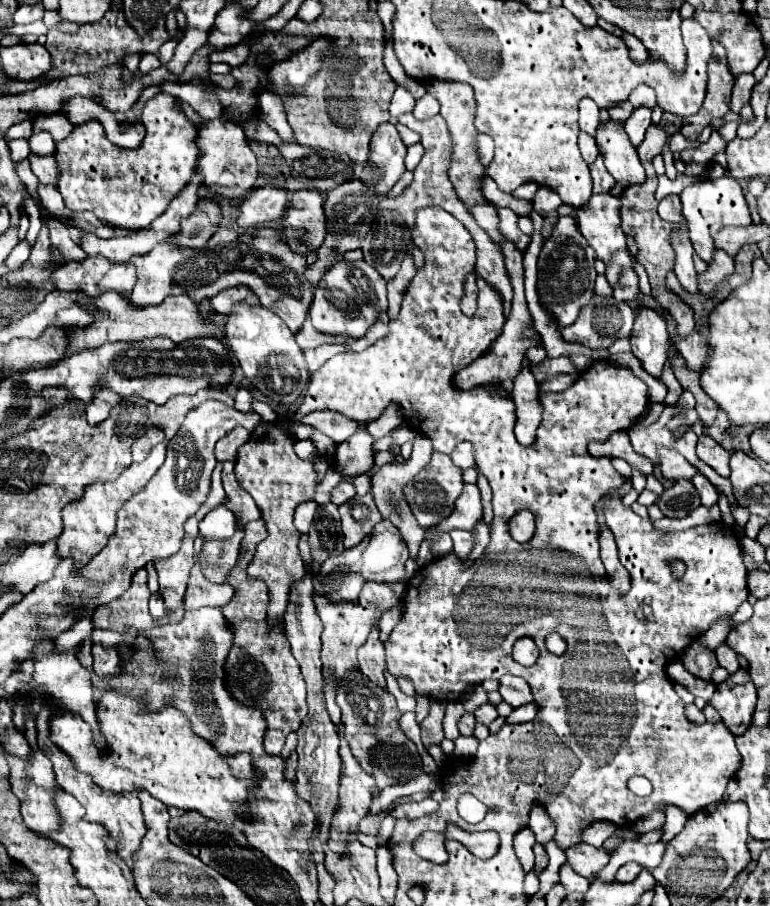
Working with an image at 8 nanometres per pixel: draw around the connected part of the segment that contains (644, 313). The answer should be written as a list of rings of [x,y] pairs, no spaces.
[[[640,308],[634,328],[632,328],[632,354],[642,362],[642,368],[652,374],[654,378],[660,378],[662,368],[668,360],[668,328],[662,316],[658,316],[654,310]]]

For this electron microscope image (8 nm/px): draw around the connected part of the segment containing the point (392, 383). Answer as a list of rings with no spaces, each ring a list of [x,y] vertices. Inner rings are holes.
[[[430,206],[430,208],[422,208],[422,210],[418,210],[416,224],[414,224],[414,232],[412,232],[412,240],[414,240],[414,244],[422,250],[422,254],[424,254],[424,258],[426,258],[426,266],[424,266],[422,270],[418,270],[418,272],[416,272],[416,276],[410,280],[410,284],[408,284],[408,288],[406,288],[406,292],[404,292],[404,300],[402,300],[400,314],[398,314],[398,318],[396,318],[396,320],[392,320],[392,322],[390,322],[390,334],[388,334],[386,338],[378,340],[376,344],[372,344],[370,348],[366,348],[364,352],[358,352],[358,354],[338,354],[338,356],[330,358],[322,368],[318,368],[318,370],[310,376],[310,384],[308,384],[308,390],[306,390],[304,402],[296,408],[296,416],[292,418],[292,422],[294,422],[294,424],[300,424],[302,416],[306,416],[306,414],[310,414],[310,412],[314,412],[314,410],[326,410],[326,408],[330,408],[330,410],[342,412],[342,414],[346,414],[346,416],[350,416],[350,418],[360,420],[362,424],[366,424],[366,422],[376,420],[388,404],[396,402],[396,404],[402,408],[402,414],[404,414],[406,422],[408,422],[410,426],[414,426],[416,430],[422,430],[422,432],[424,432],[424,434],[434,442],[434,450],[444,452],[444,454],[450,454],[450,450],[452,450],[458,442],[462,442],[462,440],[468,440],[468,442],[472,442],[472,444],[474,444],[474,448],[476,448],[476,464],[478,464],[478,470],[488,478],[490,488],[492,488],[492,494],[494,494],[494,500],[492,500],[492,506],[494,506],[494,524],[492,524],[492,532],[490,532],[490,534],[492,534],[492,540],[490,540],[490,546],[488,546],[488,550],[486,550],[486,552],[504,552],[504,550],[510,550],[508,546],[516,546],[514,550],[528,550],[528,548],[568,550],[570,554],[580,556],[586,564],[598,564],[598,566],[600,566],[600,546],[598,546],[600,524],[596,522],[594,504],[596,504],[596,500],[598,500],[598,498],[602,498],[602,494],[612,492],[612,490],[614,490],[614,488],[618,488],[624,480],[622,480],[622,474],[618,474],[618,472],[612,468],[612,464],[610,464],[610,460],[608,460],[608,458],[602,458],[602,460],[592,458],[592,456],[588,454],[588,450],[586,450],[586,444],[588,444],[590,440],[598,440],[598,442],[602,442],[602,440],[606,440],[612,432],[628,430],[628,428],[630,428],[630,426],[632,426],[632,424],[642,416],[642,412],[648,408],[648,386],[646,386],[638,376],[634,376],[634,372],[632,372],[630,368],[624,368],[624,366],[612,364],[612,362],[608,362],[608,360],[596,360],[596,362],[592,362],[592,364],[590,364],[590,366],[588,366],[588,368],[578,376],[578,380],[574,382],[574,386],[572,386],[572,388],[568,388],[568,390],[564,390],[564,392],[548,392],[548,394],[540,394],[540,400],[542,400],[542,406],[544,406],[544,414],[542,414],[542,422],[540,422],[540,426],[538,426],[536,442],[534,442],[532,446],[528,446],[528,448],[520,446],[520,444],[516,442],[516,438],[514,438],[514,422],[516,422],[514,402],[500,400],[498,396],[494,396],[494,394],[490,394],[490,392],[486,392],[486,390],[482,390],[482,388],[474,388],[474,390],[470,390],[470,392],[464,392],[464,390],[458,390],[458,388],[451,384],[452,374],[456,374],[458,370],[462,370],[464,366],[468,366],[472,360],[476,360],[478,356],[482,356],[482,354],[490,348],[490,344],[500,336],[500,332],[494,332],[494,288],[490,288],[490,284],[488,284],[488,282],[486,282],[486,280],[476,272],[476,266],[474,266],[474,264],[476,264],[476,246],[474,246],[474,240],[472,240],[470,232],[468,232],[468,230],[464,228],[464,224],[462,224],[462,222],[458,222],[452,214],[444,212],[444,210],[442,210],[442,208],[438,208],[438,206]],[[470,274],[474,274],[474,276],[476,276],[476,282],[478,282],[478,288],[480,288],[480,294],[478,294],[478,310],[476,310],[476,314],[474,314],[472,318],[464,316],[464,314],[462,314],[462,310],[460,310],[462,288],[464,288],[464,282],[466,282],[466,278],[468,278]],[[520,510],[534,510],[536,524],[538,524],[538,528],[536,528],[536,538],[534,538],[534,542],[530,542],[530,544],[534,544],[534,546],[516,544],[516,542],[512,540],[510,532],[508,532],[508,522],[510,522],[510,518],[512,518],[516,512],[520,512]]]

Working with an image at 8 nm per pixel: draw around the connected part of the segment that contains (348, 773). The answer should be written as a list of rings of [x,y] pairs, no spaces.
[[[338,726],[340,734],[340,758],[344,760],[342,778],[340,778],[340,822],[360,822],[370,814],[370,804],[374,798],[374,778],[368,776],[356,758],[350,752],[348,742],[344,740],[344,728]]]

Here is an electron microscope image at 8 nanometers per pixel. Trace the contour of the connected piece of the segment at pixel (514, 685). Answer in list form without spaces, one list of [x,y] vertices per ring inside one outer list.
[[[502,676],[500,678],[500,688],[498,692],[502,694],[502,700],[510,706],[522,706],[522,704],[528,704],[532,702],[532,692],[530,692],[530,686],[524,678],[518,678],[518,676]]]

